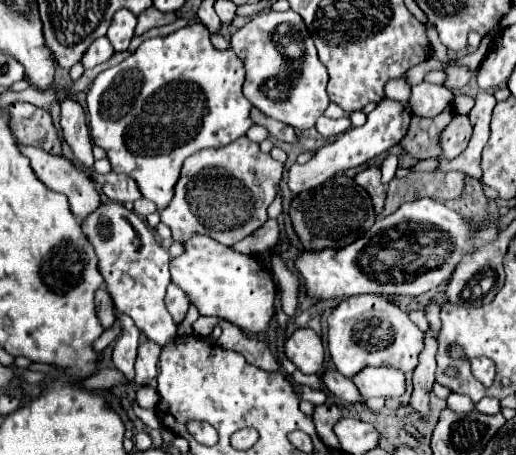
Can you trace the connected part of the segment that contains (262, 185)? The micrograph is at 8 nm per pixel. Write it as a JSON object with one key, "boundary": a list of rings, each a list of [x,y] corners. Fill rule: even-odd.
{"boundary":[[[239,137],[221,149],[203,149],[185,159],[171,203],[161,211],[161,221],[173,231],[173,239],[187,243],[193,235],[207,235],[221,245],[233,245],[267,221],[267,207],[277,197],[283,165],[265,157],[259,145]]]}

